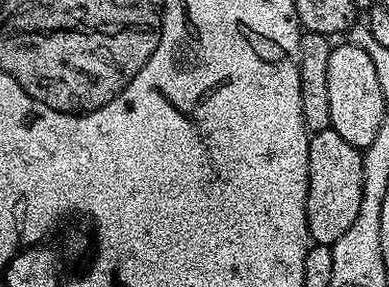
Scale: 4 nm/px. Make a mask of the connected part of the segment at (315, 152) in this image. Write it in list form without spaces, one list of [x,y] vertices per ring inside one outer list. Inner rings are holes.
[[[333,128],[314,132],[309,138],[309,193],[307,194],[307,226],[313,244],[332,246],[355,222],[363,202],[362,149],[343,142]]]

